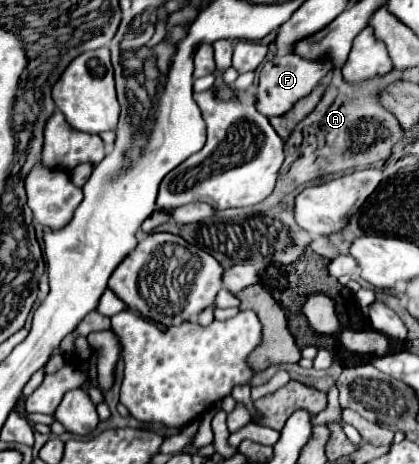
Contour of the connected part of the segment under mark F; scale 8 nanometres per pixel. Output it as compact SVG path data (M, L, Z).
M297 53L287 55L275 55L275 59L267 61L259 73L259 83L257 83L257 101L255 107L267 117L281 117L287 111L293 109L293 105L309 95L315 85L329 73L331 65L327 61L305 61Z

